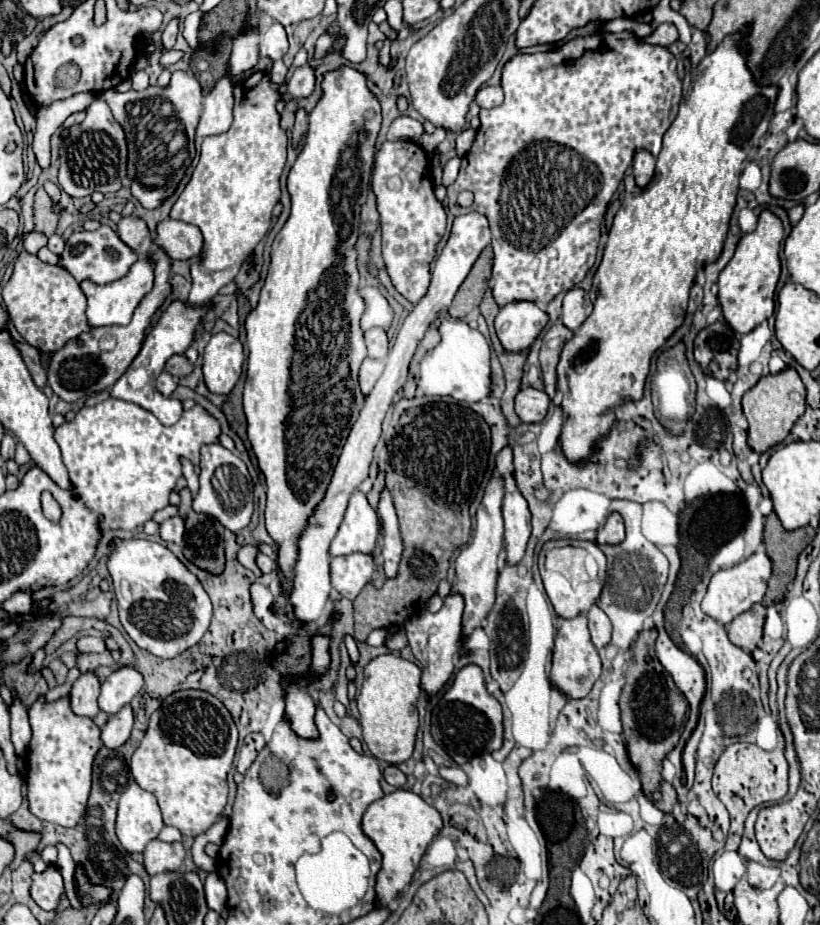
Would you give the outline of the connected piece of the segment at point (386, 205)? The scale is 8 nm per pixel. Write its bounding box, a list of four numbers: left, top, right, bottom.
[372,141,446,303]

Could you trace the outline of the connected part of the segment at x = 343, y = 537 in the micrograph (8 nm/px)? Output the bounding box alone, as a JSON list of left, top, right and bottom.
[330,491,378,555]

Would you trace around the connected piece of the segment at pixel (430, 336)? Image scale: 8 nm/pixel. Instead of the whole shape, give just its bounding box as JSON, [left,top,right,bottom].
[410,325,440,383]

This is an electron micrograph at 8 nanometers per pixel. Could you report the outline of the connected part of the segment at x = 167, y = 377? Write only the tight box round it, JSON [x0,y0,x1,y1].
[156,371,176,397]

